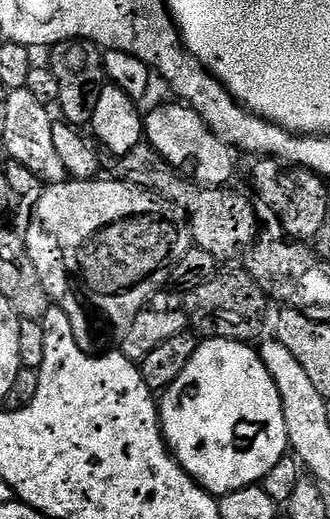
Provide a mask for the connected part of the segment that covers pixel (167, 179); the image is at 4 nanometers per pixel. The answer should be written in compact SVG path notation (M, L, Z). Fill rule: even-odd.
M147 144L134 147L130 152L119 155L115 159L115 177L129 186L139 186L141 190L148 191L165 202L171 202L187 216L190 222L190 238L192 242L210 252L217 260L236 258L248 253L249 248L258 237L258 222L256 226L256 210L252 202L244 194L239 194L233 188L223 186L201 186L200 183L191 181L183 174L173 170L172 165L154 148Z

